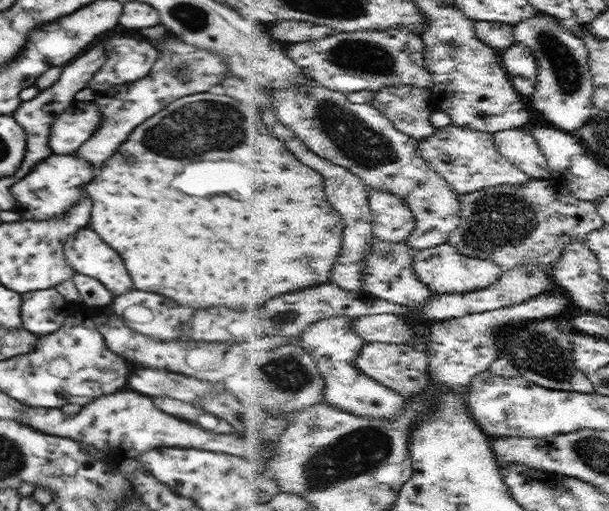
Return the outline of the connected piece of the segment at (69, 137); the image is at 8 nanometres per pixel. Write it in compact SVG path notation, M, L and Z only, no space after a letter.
M74 101L50 129L50 147L54 153L74 153L100 125L100 111L94 103Z

